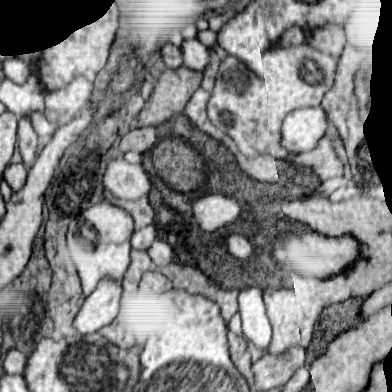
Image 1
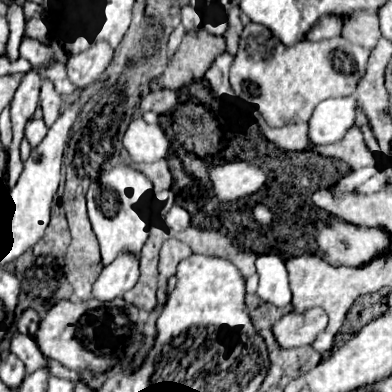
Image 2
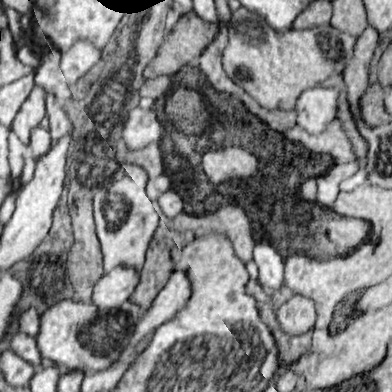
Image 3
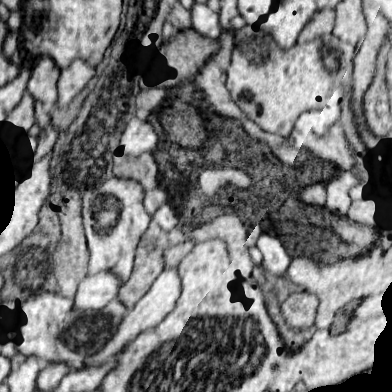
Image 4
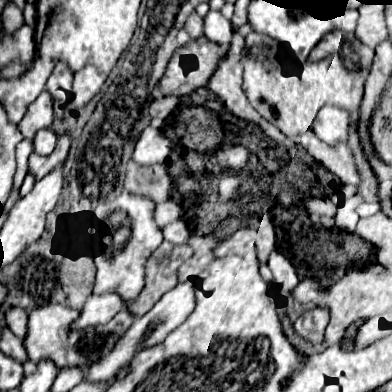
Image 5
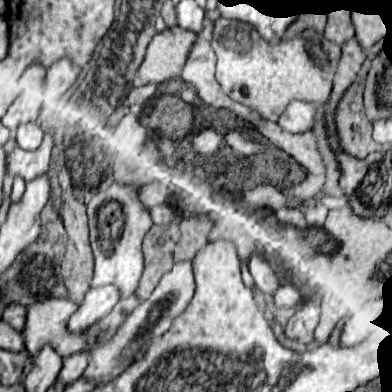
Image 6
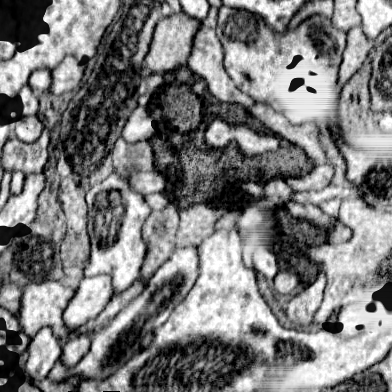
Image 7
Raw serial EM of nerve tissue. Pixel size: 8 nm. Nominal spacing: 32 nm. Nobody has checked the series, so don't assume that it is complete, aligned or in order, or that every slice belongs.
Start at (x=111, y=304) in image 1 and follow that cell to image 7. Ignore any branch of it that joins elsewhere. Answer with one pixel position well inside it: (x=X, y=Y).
(x=94, y=293)

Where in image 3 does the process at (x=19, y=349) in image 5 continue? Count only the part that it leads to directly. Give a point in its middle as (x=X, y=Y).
(x=27, y=347)

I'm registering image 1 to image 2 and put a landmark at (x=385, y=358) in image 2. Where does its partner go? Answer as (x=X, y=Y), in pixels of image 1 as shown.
(x=355, y=372)

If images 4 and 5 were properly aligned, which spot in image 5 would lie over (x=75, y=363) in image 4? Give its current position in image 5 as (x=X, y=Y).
(x=85, y=374)

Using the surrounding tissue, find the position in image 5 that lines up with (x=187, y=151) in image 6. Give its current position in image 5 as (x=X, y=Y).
(x=214, y=162)

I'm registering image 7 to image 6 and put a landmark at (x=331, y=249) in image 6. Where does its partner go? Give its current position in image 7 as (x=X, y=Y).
(x=347, y=239)

